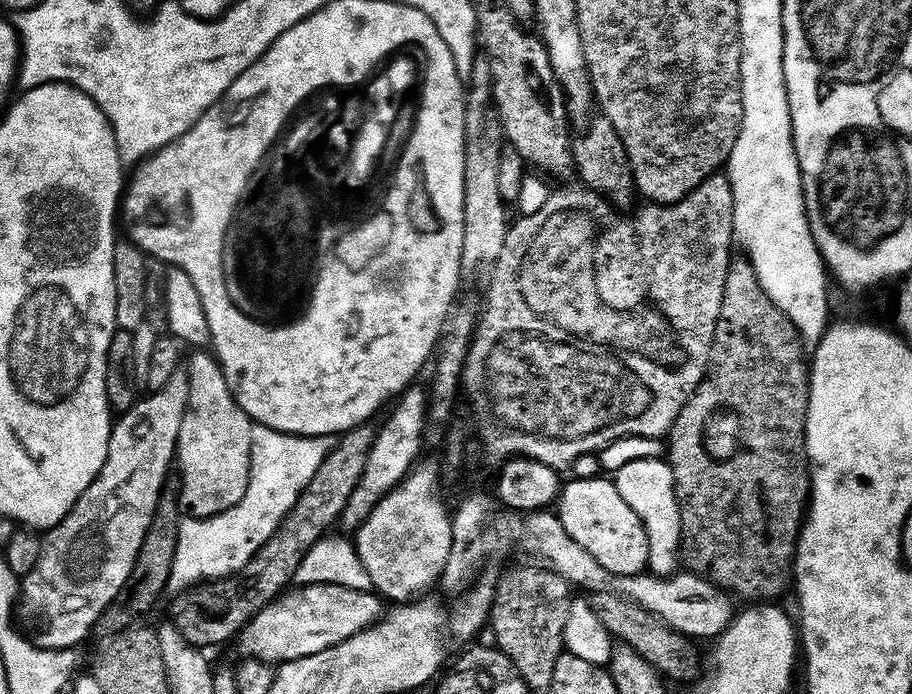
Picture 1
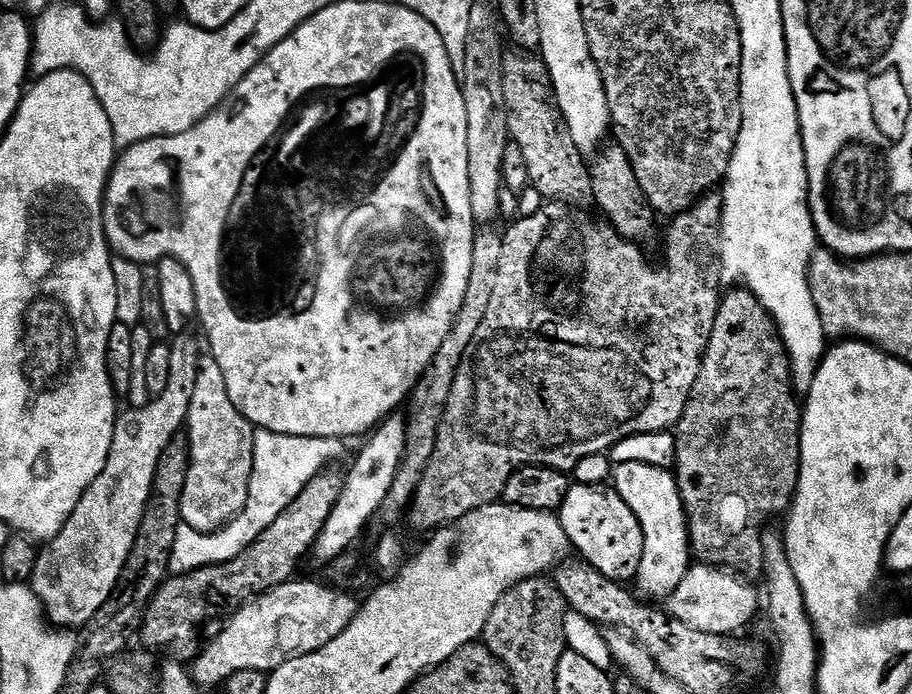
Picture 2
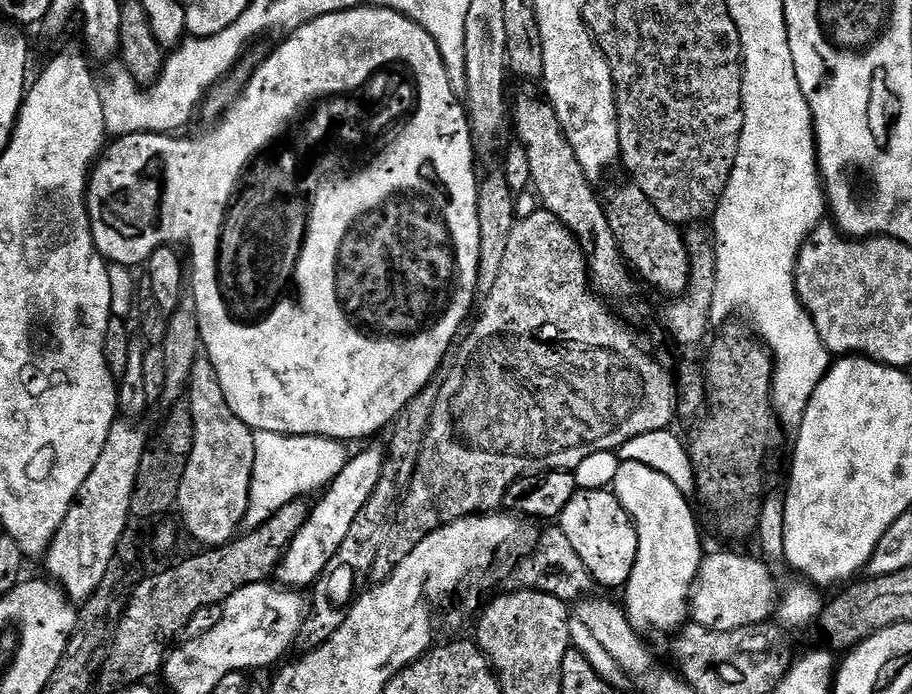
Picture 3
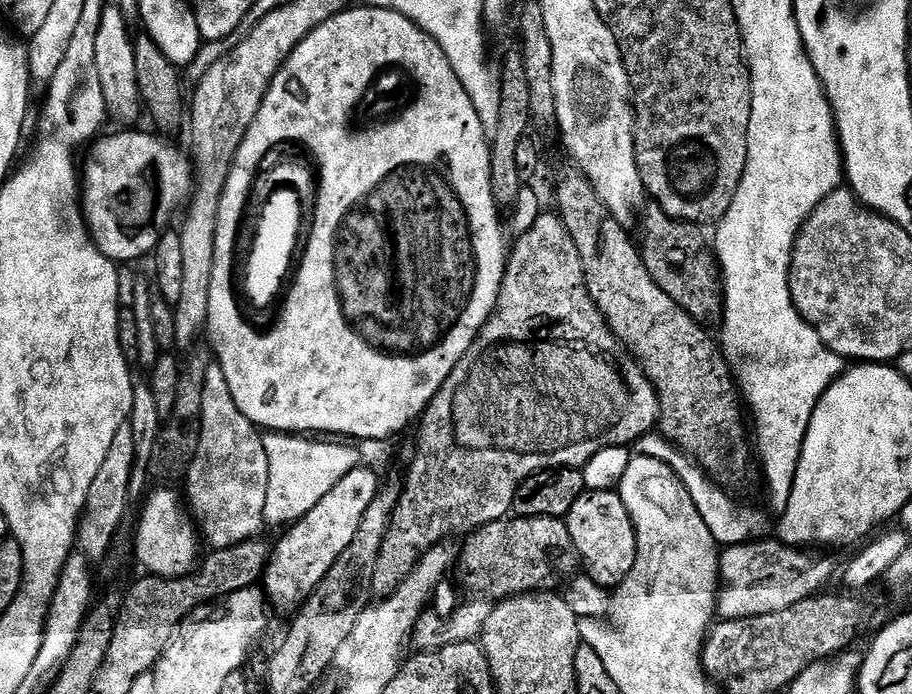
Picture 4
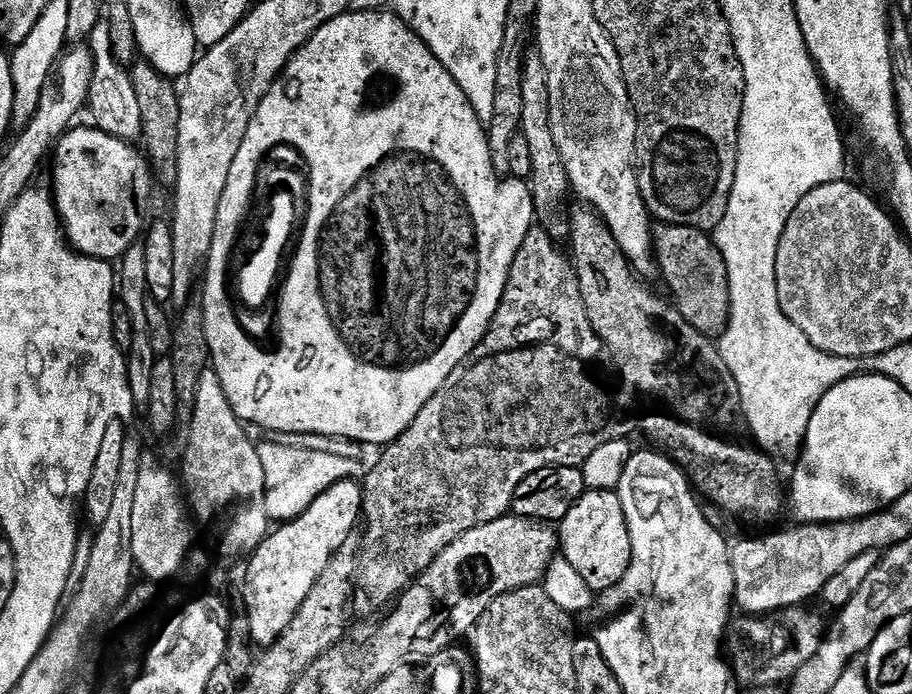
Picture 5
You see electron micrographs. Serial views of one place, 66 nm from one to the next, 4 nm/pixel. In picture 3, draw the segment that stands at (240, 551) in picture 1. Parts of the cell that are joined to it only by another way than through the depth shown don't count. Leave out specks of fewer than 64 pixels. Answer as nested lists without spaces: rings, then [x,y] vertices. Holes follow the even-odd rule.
[[[256,432],[254,435],[254,474],[250,486],[248,512],[243,527],[251,530],[262,526],[271,516],[311,492],[319,493],[328,487],[347,466],[349,445],[342,440],[325,436],[287,436],[277,432]]]

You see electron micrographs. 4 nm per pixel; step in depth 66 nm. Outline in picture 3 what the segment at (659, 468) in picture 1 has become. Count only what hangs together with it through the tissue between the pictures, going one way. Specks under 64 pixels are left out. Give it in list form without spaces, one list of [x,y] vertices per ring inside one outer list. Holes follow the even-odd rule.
[[[634,461],[620,463],[611,487],[622,506],[632,516],[638,534],[638,558],[622,589],[622,607],[628,613],[628,621],[640,634],[648,634],[651,628],[669,634],[675,633],[689,619],[692,588],[696,584],[696,575],[700,573],[700,562],[706,555],[705,549],[700,549],[700,528],[696,525],[696,516],[692,513],[691,506],[688,505],[689,497],[684,496],[664,474]]]

